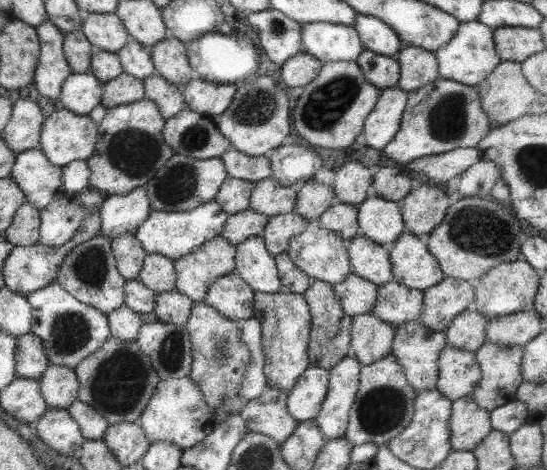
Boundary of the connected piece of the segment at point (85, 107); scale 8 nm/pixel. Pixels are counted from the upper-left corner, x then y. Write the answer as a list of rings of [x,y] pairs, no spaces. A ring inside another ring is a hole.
[[[90,72],[71,73],[62,83],[58,98],[59,107],[80,116],[87,115],[100,104],[102,91],[102,82],[94,78]]]

